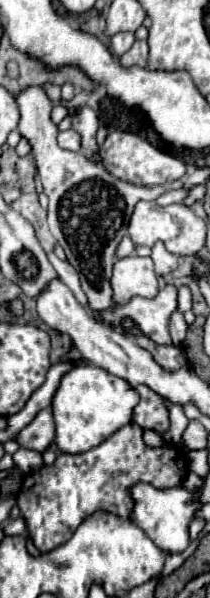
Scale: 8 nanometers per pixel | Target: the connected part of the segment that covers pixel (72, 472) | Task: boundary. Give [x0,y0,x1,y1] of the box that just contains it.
[17,422,187,552]

